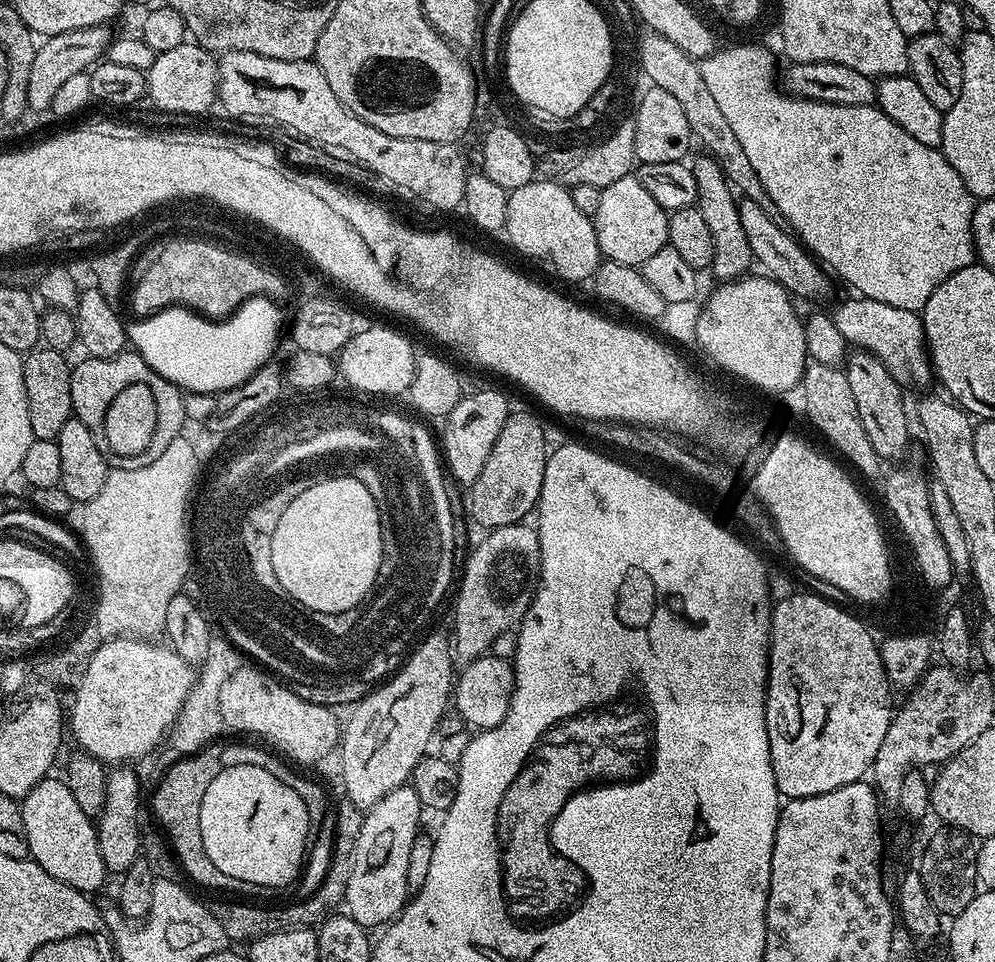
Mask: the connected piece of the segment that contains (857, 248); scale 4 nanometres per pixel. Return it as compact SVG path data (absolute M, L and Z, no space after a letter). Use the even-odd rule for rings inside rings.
M736 44L733 48L717 47L715 52L703 57L698 65L711 97L718 102L723 117L734 130L735 137L738 138L739 145L747 155L747 160L754 166L754 171L758 174L762 186L765 187L766 194L778 206L783 218L786 218L789 229L829 273L837 272L853 288L853 293L920 314L923 313L930 294L934 294L934 290L938 290L938 286L942 286L942 282L946 282L950 274L970 266L976 260L976 248L972 245L974 197L968 192L962 178L958 176L958 171L954 170L943 156L940 148L922 146L922 142L910 138L910 134L906 134L906 130L896 125L879 106L871 104L838 106L817 100L799 100L796 96L789 96L778 87L778 68L776 72L776 64L772 61L771 54L756 44Z

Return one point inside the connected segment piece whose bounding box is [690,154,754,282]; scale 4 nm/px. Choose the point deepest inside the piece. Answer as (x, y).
(732, 256)

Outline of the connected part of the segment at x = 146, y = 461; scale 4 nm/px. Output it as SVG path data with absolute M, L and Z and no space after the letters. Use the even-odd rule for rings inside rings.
M125 350L110 358L88 356L80 365L75 365L70 374L70 402L73 417L78 422L82 422L82 426L86 426L86 430L90 430L90 435L98 445L98 451L102 454L109 469L134 470L138 466L150 466L150 462L154 462L154 458L158 458L158 454L162 454L162 450L166 450L166 446L170 446L170 442L174 442L174 438L182 435L185 431L184 424L186 425L186 417L182 410L183 397L184 392L177 384L171 384L169 380L158 375L135 350ZM137 382L142 386L148 384L148 388L152 388L152 396L156 396L156 412L160 412L160 428L154 429L154 434L148 437L152 448L148 448L148 452L144 452L144 456L136 456L136 460L120 460L120 456L108 452L108 444L100 436L100 427L102 427L102 418L106 414L106 406L110 406L110 401L120 391L126 390L126 386L137 384Z

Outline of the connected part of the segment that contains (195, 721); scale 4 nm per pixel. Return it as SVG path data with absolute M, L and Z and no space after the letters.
M214 634L209 643L209 649L206 652L206 658L200 665L200 676L204 680L195 681L192 685L192 690L188 695L186 702L183 703L179 718L175 723L180 725L180 732L176 732L176 746L180 750L186 750L189 755L200 751L208 744L213 743L219 739L224 732L227 733L228 727L224 717L220 713L218 706L218 694L221 692L222 685L230 676L243 667L244 656L243 653L222 634Z

